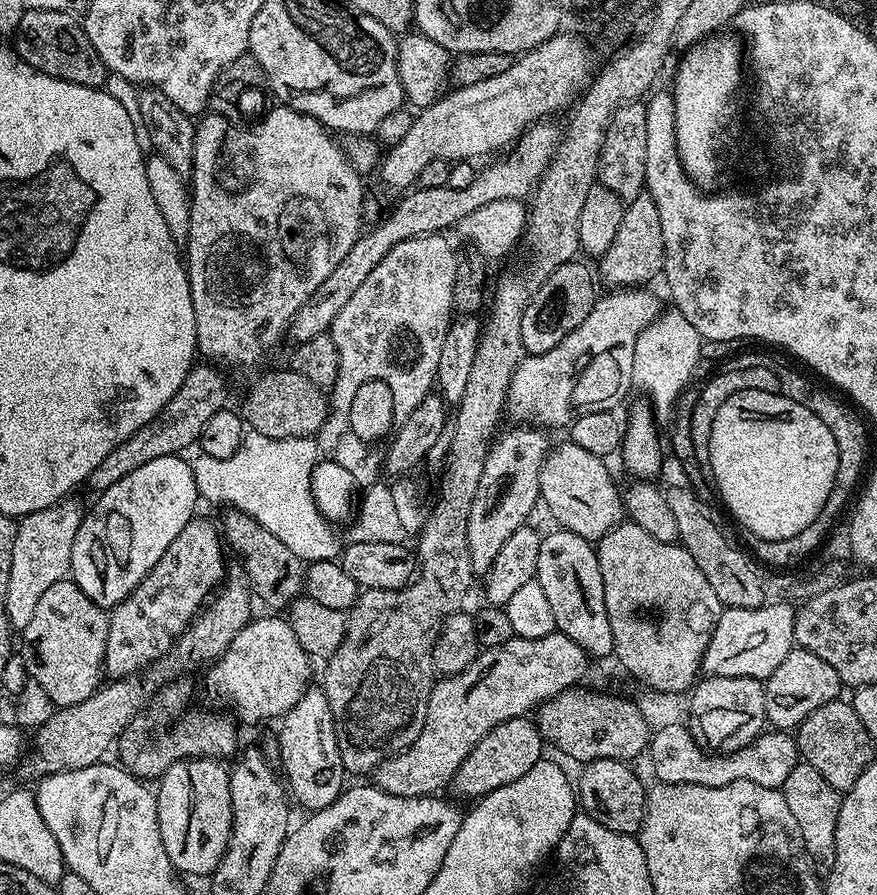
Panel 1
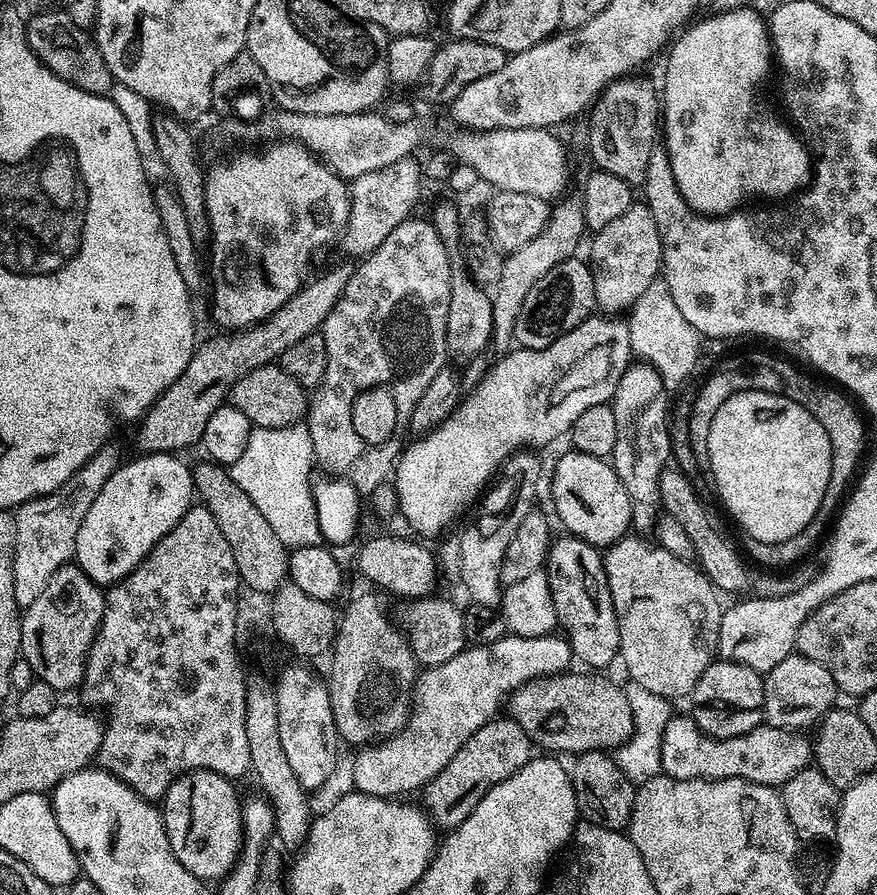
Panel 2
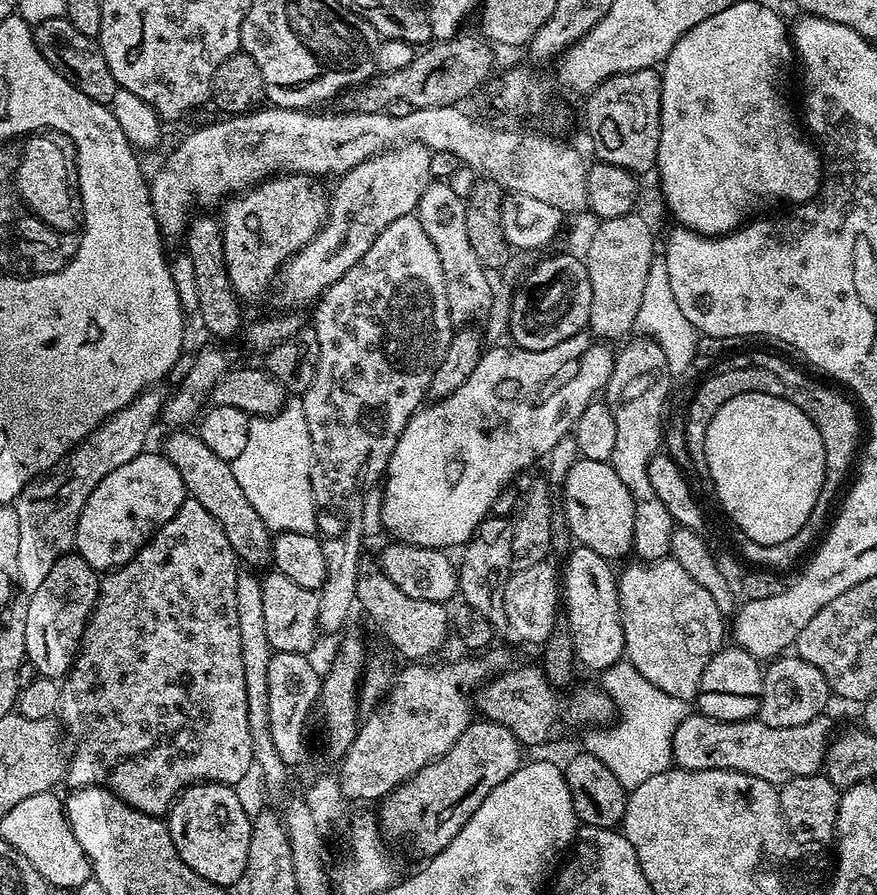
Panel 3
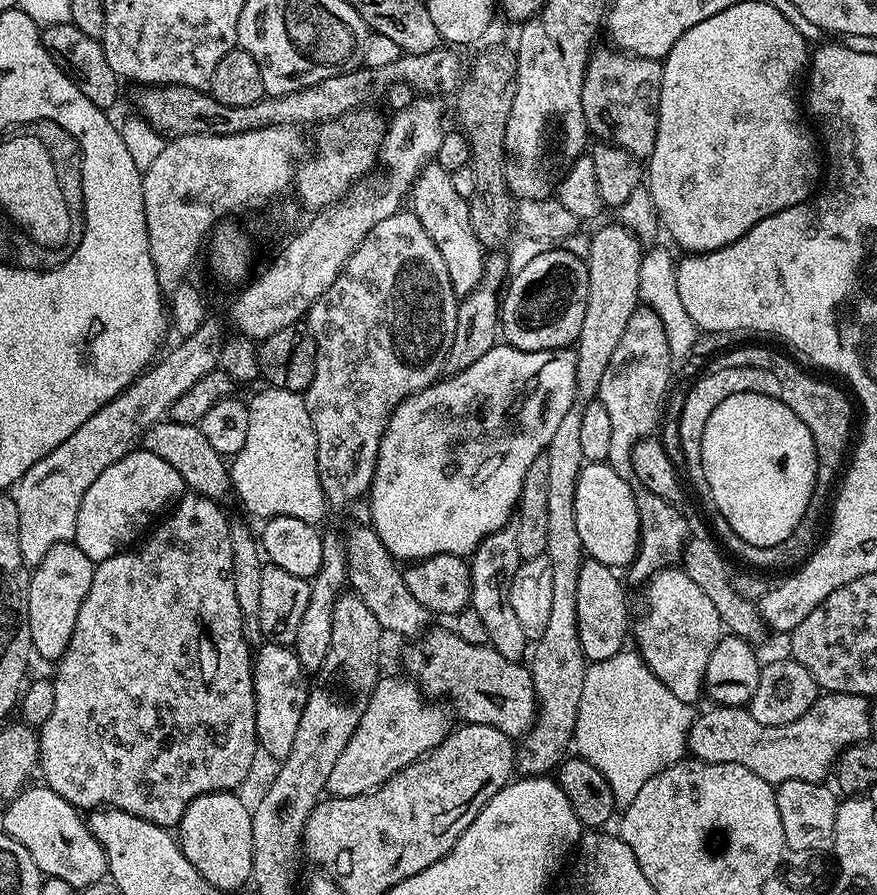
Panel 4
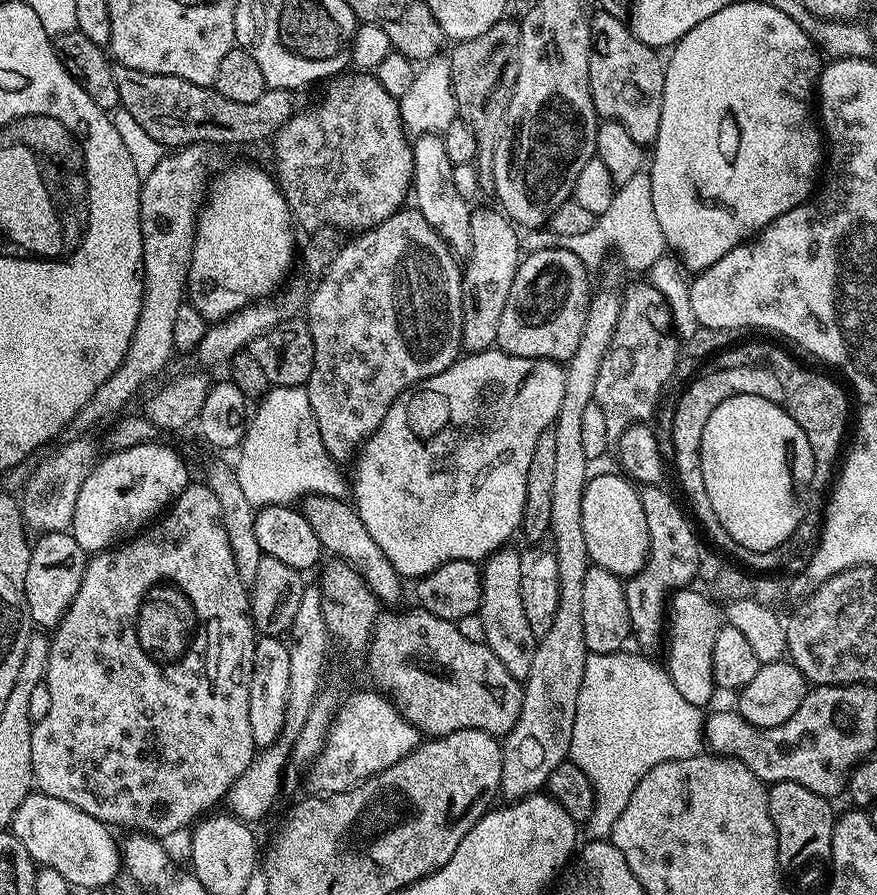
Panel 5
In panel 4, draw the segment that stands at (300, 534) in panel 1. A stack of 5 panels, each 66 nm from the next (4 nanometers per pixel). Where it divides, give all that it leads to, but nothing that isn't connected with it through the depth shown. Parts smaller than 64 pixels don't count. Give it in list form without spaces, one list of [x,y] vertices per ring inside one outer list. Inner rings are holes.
[[[271,386],[248,402],[246,442],[232,462],[231,483],[243,506],[261,519],[274,516],[319,523],[326,509],[317,470],[317,438],[299,392]]]

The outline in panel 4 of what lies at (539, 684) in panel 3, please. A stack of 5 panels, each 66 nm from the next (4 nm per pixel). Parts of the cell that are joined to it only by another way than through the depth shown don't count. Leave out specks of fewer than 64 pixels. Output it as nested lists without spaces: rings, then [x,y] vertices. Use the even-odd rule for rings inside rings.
[[[429,627],[413,643],[417,644],[412,652],[405,654],[403,671],[416,681],[425,696],[447,701],[463,723],[494,726],[502,734],[523,738],[536,719],[536,691],[531,671],[523,663],[502,658],[488,644],[470,646],[470,642],[462,642],[455,632],[444,628]]]

